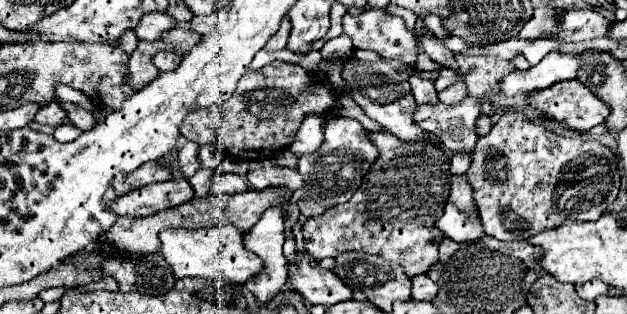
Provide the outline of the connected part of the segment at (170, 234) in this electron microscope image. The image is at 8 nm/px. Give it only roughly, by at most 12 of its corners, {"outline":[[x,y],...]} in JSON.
{"outline":[[234,226],[160,232],[176,278],[244,284],[262,260]]}

